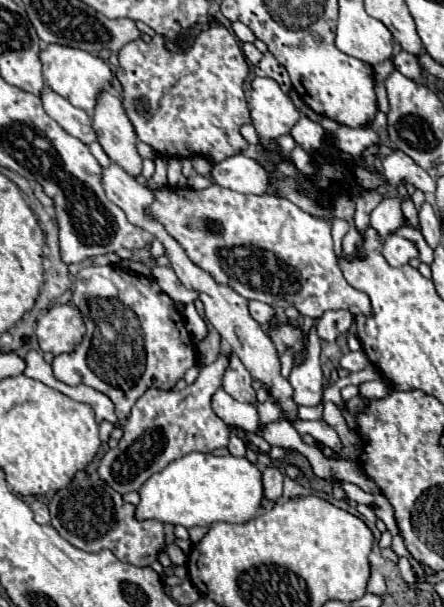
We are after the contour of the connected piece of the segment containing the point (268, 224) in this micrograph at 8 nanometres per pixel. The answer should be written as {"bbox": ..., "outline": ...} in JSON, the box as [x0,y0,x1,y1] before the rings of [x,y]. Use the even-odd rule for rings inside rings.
{"bbox":[145,184,369,318],"outline":[[[213,184],[207,190],[193,188],[161,188],[155,190],[155,200],[145,208],[145,214],[159,222],[171,238],[175,238],[189,260],[209,272],[215,282],[233,288],[247,300],[259,300],[273,308],[295,306],[303,316],[319,318],[327,310],[349,310],[351,314],[369,312],[369,298],[347,284],[333,252],[331,226],[323,220],[301,212],[287,198],[273,194],[239,194]]]}

